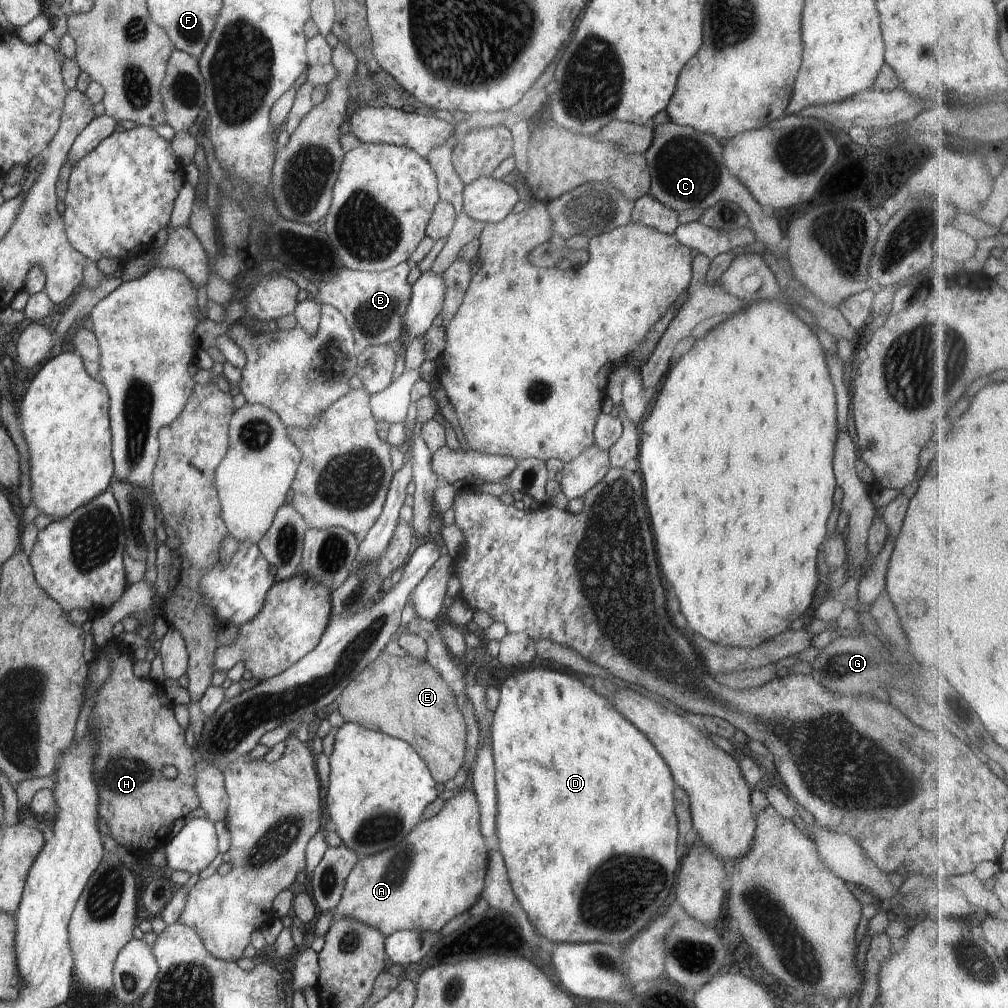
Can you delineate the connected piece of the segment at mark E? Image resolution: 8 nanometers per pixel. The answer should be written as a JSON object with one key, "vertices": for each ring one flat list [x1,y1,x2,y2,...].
{"vertices":[[383,652,353,679,340,695,340,704,337,708,345,722,362,724,364,728,382,732,410,744,425,761,438,784,441,785,454,778,464,765,466,757,464,718,458,710,450,686,442,682,442,676,438,676,438,672,428,664,427,660,418,660,410,655,400,658]]}

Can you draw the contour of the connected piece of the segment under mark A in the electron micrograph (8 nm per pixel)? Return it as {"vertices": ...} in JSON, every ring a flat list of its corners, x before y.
{"vertices":[[463,786,457,792,456,796,445,801,442,809,435,816,420,821,396,846,373,855,362,857,347,876,346,884,341,896,340,902,332,910,336,918,350,917,369,924,371,927,377,928,384,936,390,936,393,932,399,930,411,931,420,929,423,931,438,934,442,927,452,920,456,915,462,914,465,910,469,910,473,904,481,898,482,891,485,887,485,876,488,868,489,851,484,843,484,837,480,830,479,821,479,802,476,793]]}

